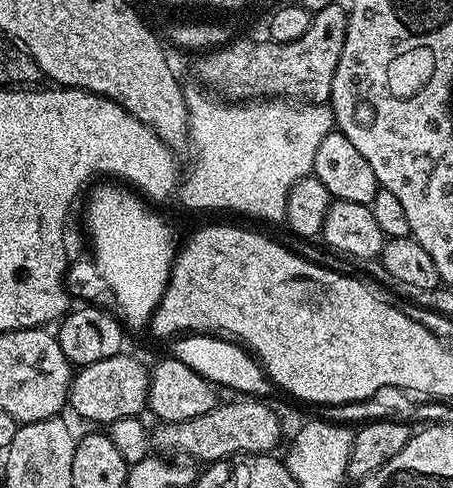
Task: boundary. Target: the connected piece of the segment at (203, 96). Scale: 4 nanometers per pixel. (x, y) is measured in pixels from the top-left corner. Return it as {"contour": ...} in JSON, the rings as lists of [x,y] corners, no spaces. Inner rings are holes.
{"contour":[[[205,88],[185,90],[186,110],[190,120],[189,144],[194,144],[194,166],[190,178],[180,185],[180,197],[190,209],[231,209],[250,217],[281,222],[286,215],[288,191],[300,179],[314,171],[316,150],[324,143],[324,135],[335,132],[334,112],[326,103],[291,103],[286,99],[251,99],[227,103],[215,99]]]}

